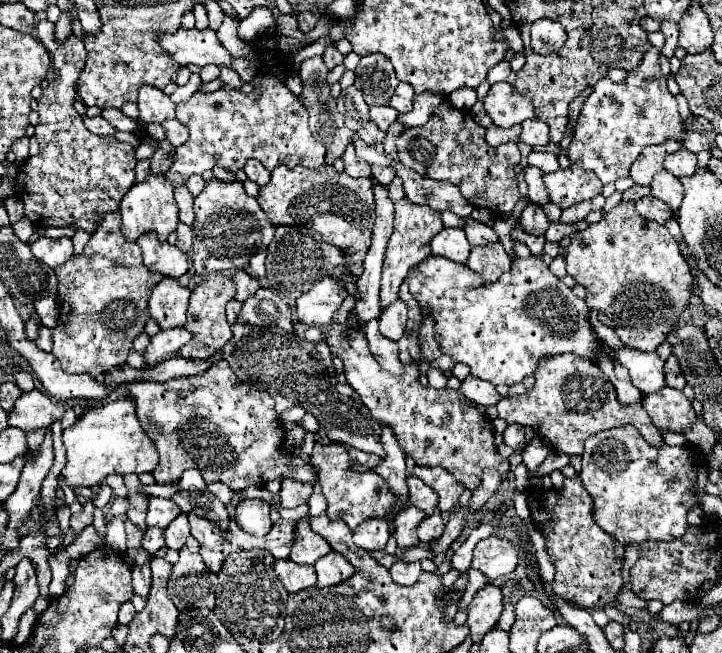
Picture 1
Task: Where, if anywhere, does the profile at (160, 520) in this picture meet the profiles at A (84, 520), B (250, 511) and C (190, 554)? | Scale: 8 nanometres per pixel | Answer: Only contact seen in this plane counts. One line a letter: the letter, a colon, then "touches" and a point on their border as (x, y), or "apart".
A: apart
B: apart
C: apart

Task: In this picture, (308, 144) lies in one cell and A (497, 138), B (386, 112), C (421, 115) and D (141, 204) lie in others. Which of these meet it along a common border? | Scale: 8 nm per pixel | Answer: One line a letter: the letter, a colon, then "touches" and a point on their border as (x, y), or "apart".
A: apart
B: apart
C: apart
D: touches (169, 181)

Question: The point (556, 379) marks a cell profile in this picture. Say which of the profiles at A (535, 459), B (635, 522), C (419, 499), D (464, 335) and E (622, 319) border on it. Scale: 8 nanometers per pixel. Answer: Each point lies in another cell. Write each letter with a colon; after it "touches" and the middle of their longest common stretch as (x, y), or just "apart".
A: touches (545, 441)
B: touches (619, 426)
C: apart
D: touches (562, 353)
E: apart

